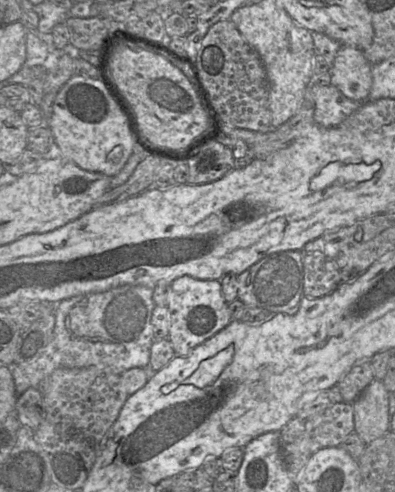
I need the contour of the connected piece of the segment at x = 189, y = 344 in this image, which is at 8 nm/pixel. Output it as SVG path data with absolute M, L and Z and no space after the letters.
M180 276L169 285L169 295L165 306L168 310L169 331L167 339L175 355L187 356L198 345L214 336L231 322L219 280L200 280L190 276Z

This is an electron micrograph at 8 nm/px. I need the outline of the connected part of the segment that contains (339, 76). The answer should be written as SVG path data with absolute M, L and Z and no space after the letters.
M342 45L330 67L331 85L347 98L365 100L372 88L372 64L363 50Z

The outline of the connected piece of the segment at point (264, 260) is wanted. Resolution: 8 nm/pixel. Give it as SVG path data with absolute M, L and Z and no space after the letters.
M281 251L266 255L236 275L237 298L246 306L259 307L271 314L294 313L304 297L302 251Z

